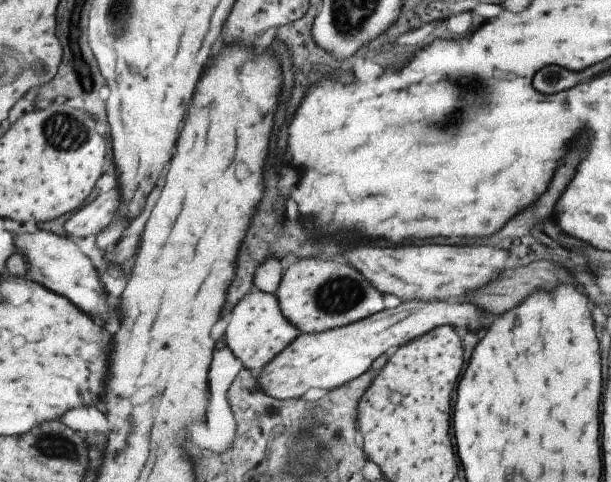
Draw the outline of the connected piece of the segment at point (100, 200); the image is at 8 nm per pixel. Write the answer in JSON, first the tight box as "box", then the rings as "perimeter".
{"box":[62,188,119,241],"perimeter":[[[117,188],[109,190],[107,194],[99,194],[89,204],[81,206],[77,212],[67,217],[62,226],[66,237],[74,241],[79,236],[87,238],[101,232],[113,220],[117,204],[119,204]]]}

